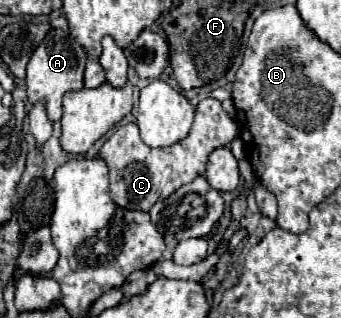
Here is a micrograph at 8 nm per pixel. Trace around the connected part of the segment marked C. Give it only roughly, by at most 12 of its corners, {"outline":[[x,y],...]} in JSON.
{"outline":[[215,98],[191,132],[151,148],[137,124],[99,150],[119,208],[149,212],[237,136]]}

